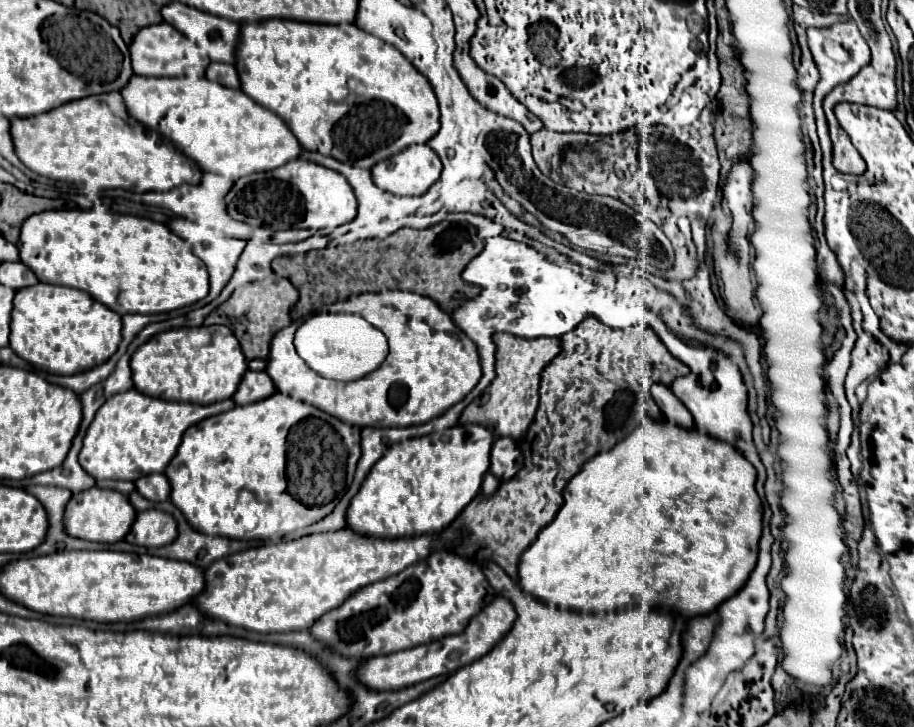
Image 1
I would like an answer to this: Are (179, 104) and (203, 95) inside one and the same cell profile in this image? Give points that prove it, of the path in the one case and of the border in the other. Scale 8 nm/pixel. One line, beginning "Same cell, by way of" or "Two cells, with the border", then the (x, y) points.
Same cell, by way of (191, 95)

